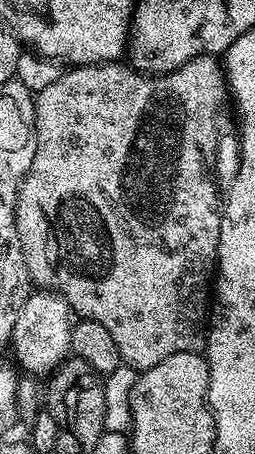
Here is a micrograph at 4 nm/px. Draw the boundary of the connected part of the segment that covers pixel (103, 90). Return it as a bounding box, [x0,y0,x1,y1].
[16,55,220,372]

